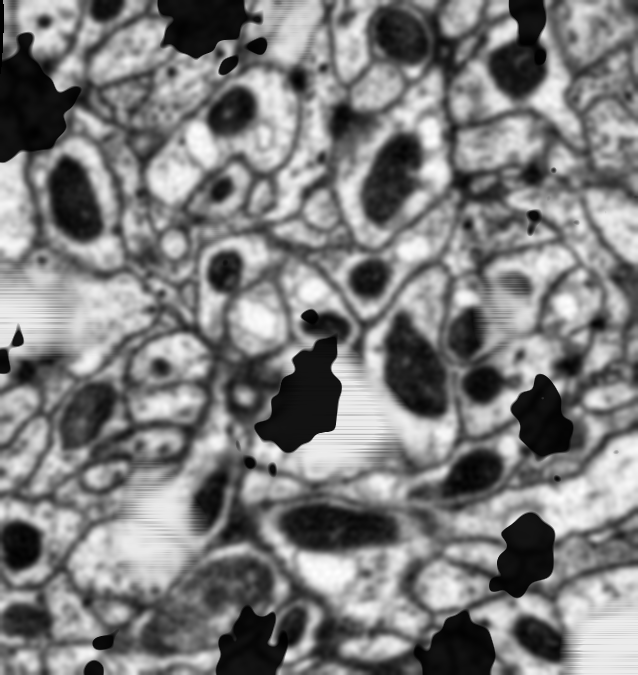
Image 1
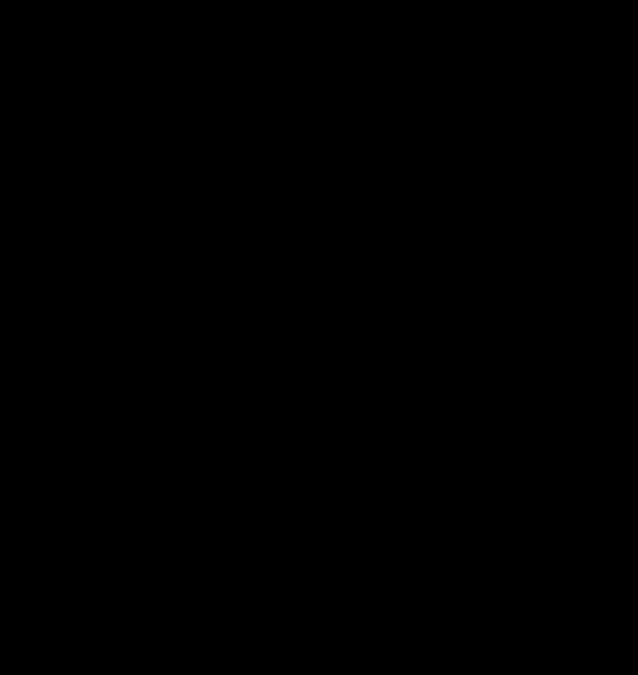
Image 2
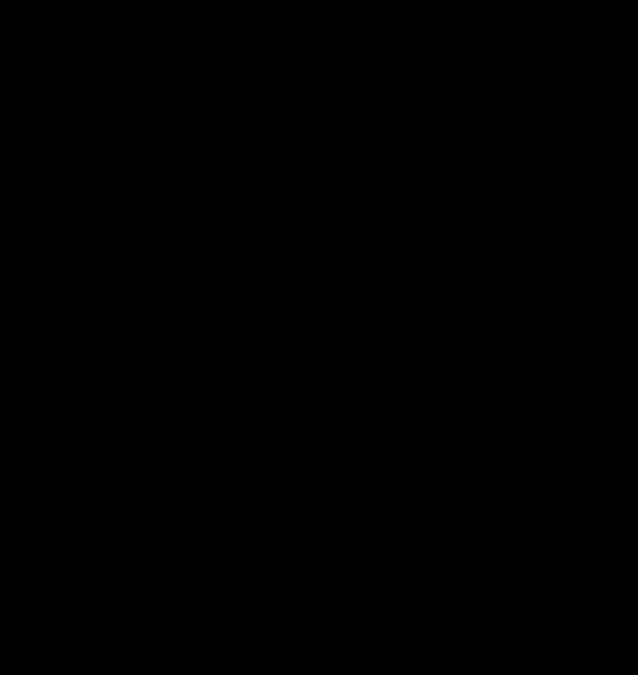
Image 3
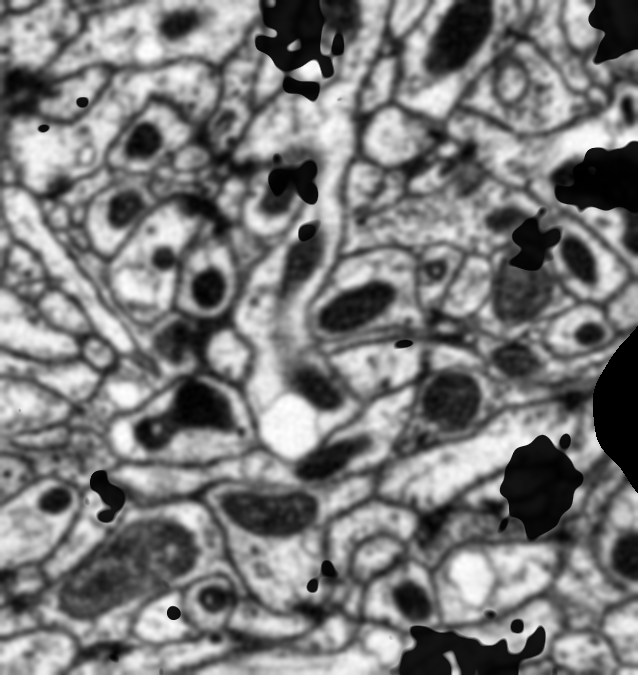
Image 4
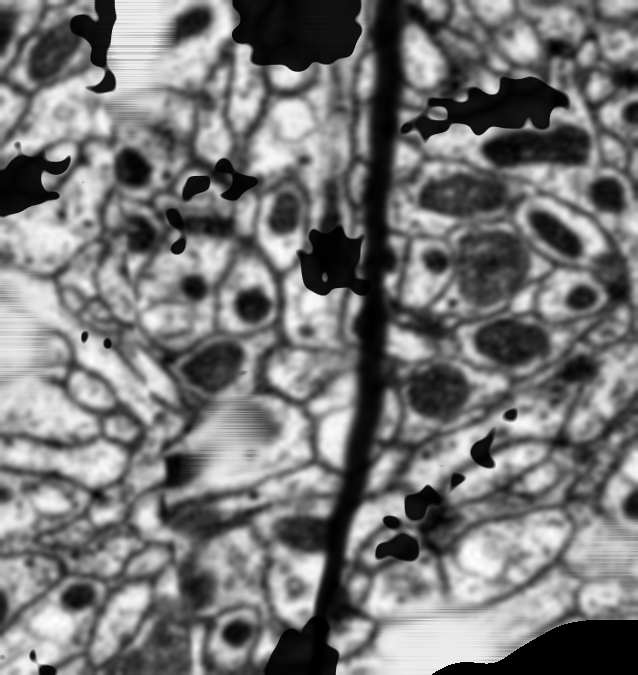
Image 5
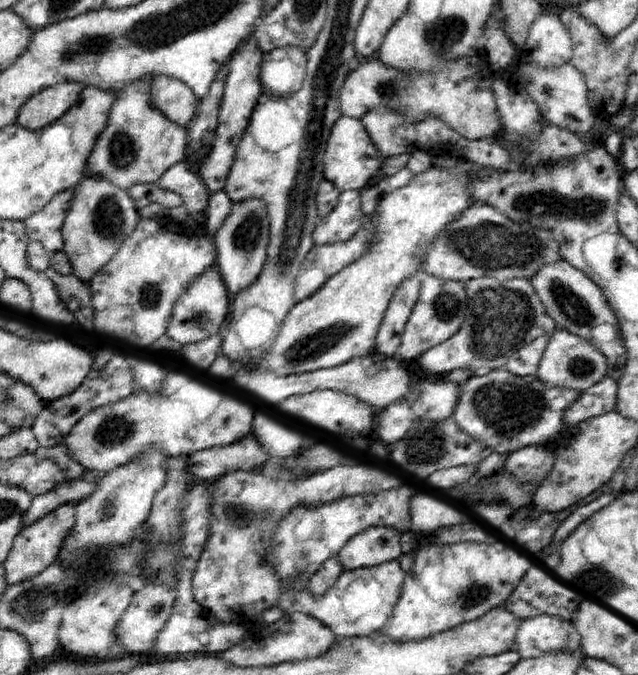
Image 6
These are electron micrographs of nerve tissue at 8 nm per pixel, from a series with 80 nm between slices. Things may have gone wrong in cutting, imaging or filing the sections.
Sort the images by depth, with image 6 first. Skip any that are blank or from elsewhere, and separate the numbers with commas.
6, 5, 4, 1

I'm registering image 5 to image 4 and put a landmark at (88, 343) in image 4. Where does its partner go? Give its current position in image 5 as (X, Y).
(118, 424)

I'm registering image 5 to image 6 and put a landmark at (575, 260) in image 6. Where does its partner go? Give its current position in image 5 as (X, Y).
(560, 195)

